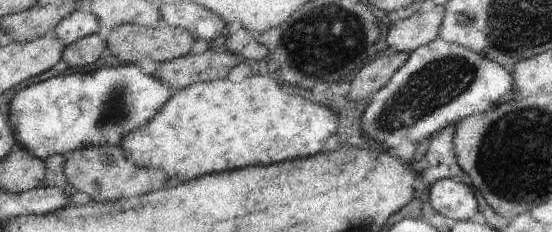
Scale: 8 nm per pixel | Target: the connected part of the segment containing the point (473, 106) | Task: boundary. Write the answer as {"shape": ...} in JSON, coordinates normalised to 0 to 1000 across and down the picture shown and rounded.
{"shape":[[[788,164],[754,203],[705,349],[659,435],[656,573],[697,642],[712,642],[728,608],[757,625],[808,539],[821,543],[846,500],[899,457],[922,422],[926,392],[924,297],[833,194]]]}

